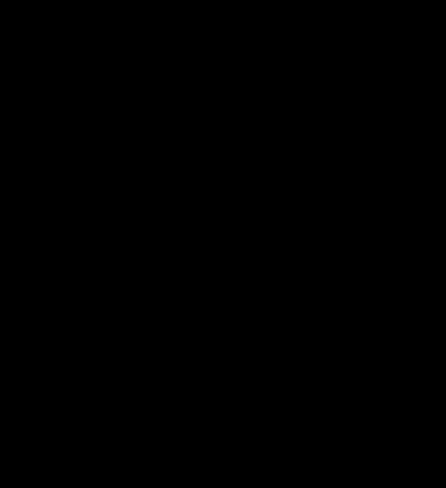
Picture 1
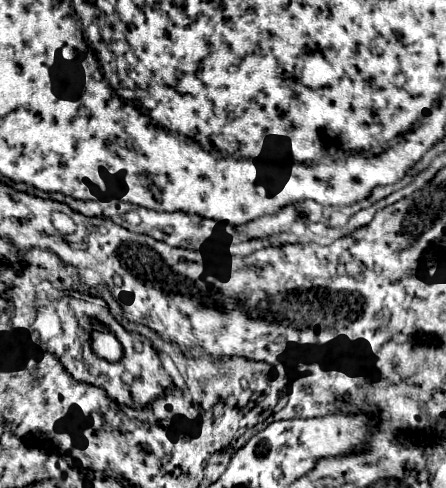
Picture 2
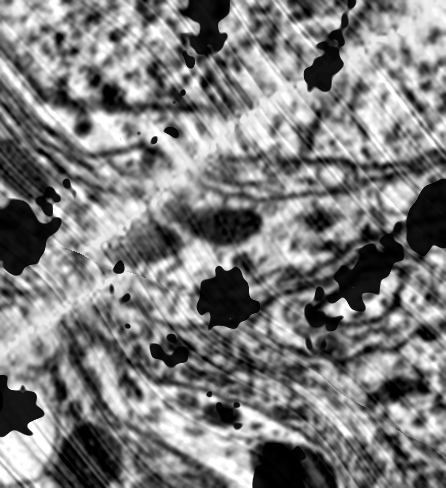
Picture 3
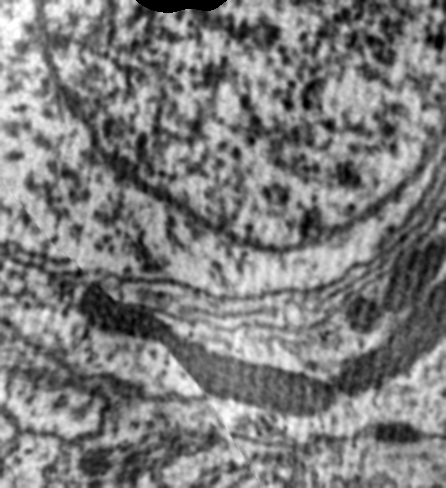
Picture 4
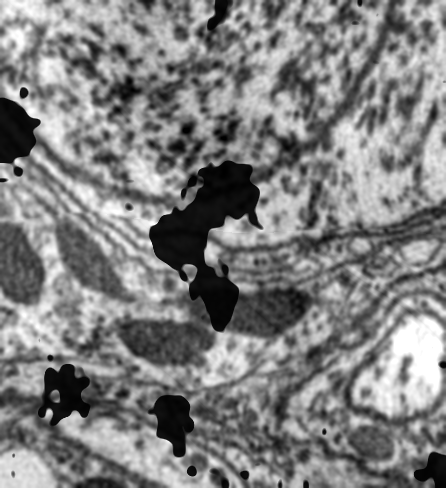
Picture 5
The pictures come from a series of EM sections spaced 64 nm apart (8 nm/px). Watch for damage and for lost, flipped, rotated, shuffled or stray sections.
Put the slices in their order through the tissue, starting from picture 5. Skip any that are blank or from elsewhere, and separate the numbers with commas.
5, 3, 2, 4

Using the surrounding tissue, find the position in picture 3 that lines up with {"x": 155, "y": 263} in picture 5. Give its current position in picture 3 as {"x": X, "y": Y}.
{"x": 99, "y": 180}

